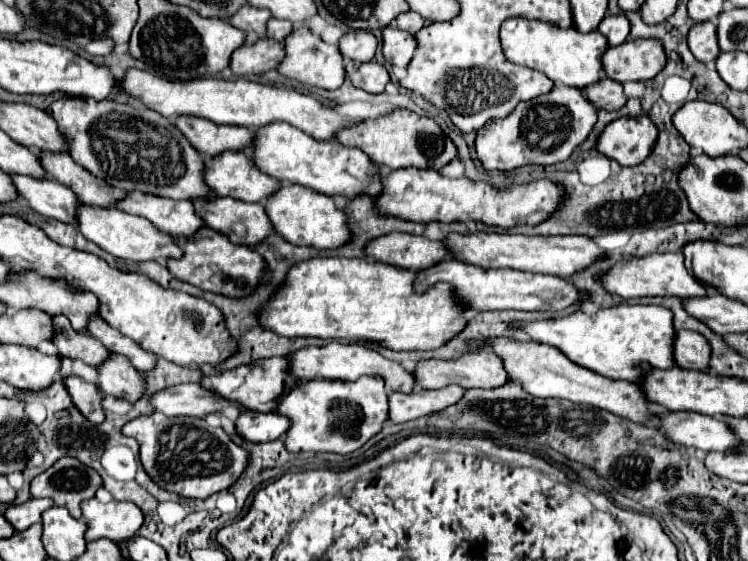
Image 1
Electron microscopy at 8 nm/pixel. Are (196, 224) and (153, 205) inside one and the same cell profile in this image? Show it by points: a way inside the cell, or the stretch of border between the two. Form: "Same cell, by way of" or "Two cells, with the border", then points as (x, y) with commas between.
Same cell, by way of (161, 220)

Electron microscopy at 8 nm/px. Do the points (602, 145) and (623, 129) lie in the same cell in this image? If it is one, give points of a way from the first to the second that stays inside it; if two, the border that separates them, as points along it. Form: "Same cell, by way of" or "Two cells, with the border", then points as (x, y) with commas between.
Same cell, by way of (612, 139)

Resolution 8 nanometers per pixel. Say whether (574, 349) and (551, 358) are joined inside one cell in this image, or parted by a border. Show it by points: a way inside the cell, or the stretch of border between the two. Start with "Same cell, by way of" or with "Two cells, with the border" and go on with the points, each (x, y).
Two cells, with the border (524, 337), (537, 343), (549, 344), (560, 350), (562, 354), (565, 354), (578, 366), (584, 366), (584, 368), (594, 370), (594, 372), (604, 376)

